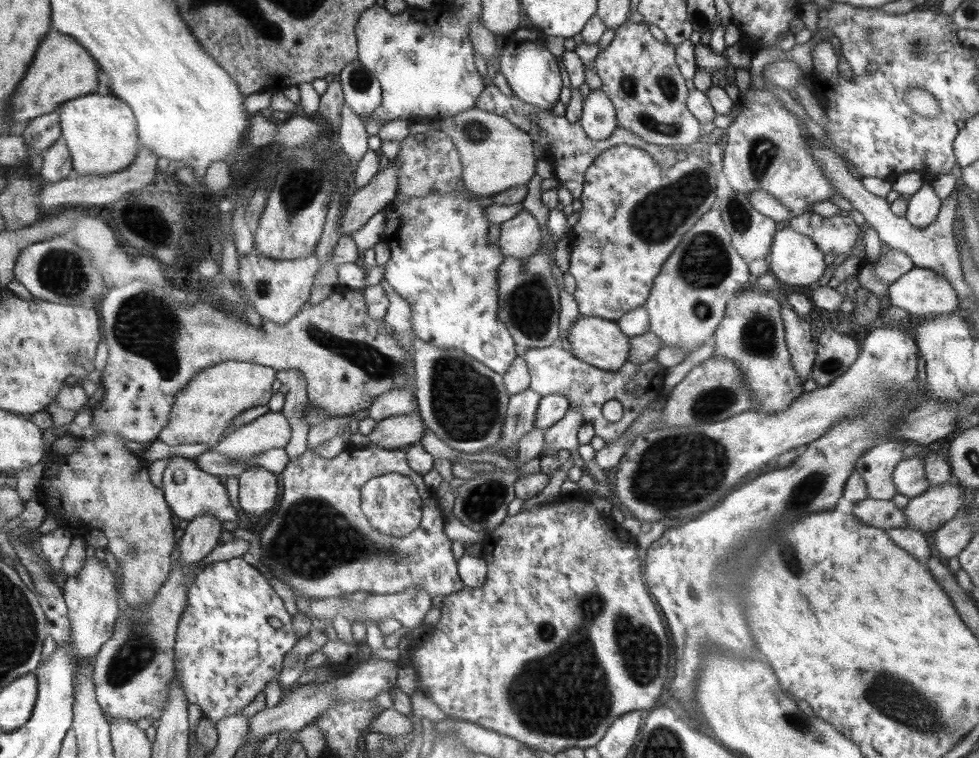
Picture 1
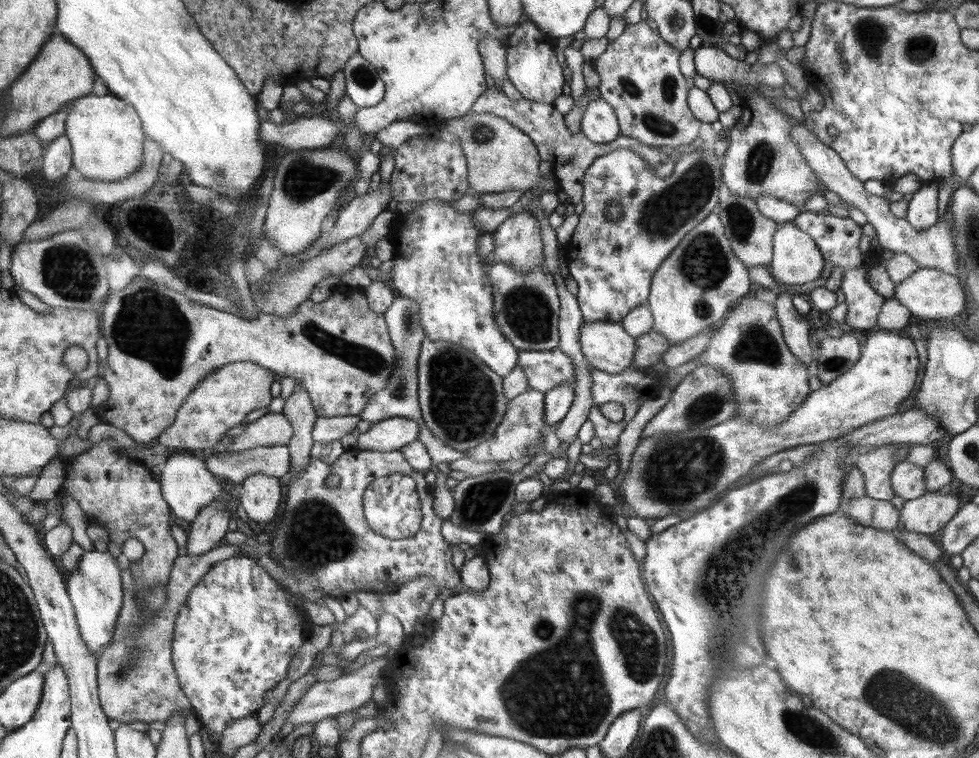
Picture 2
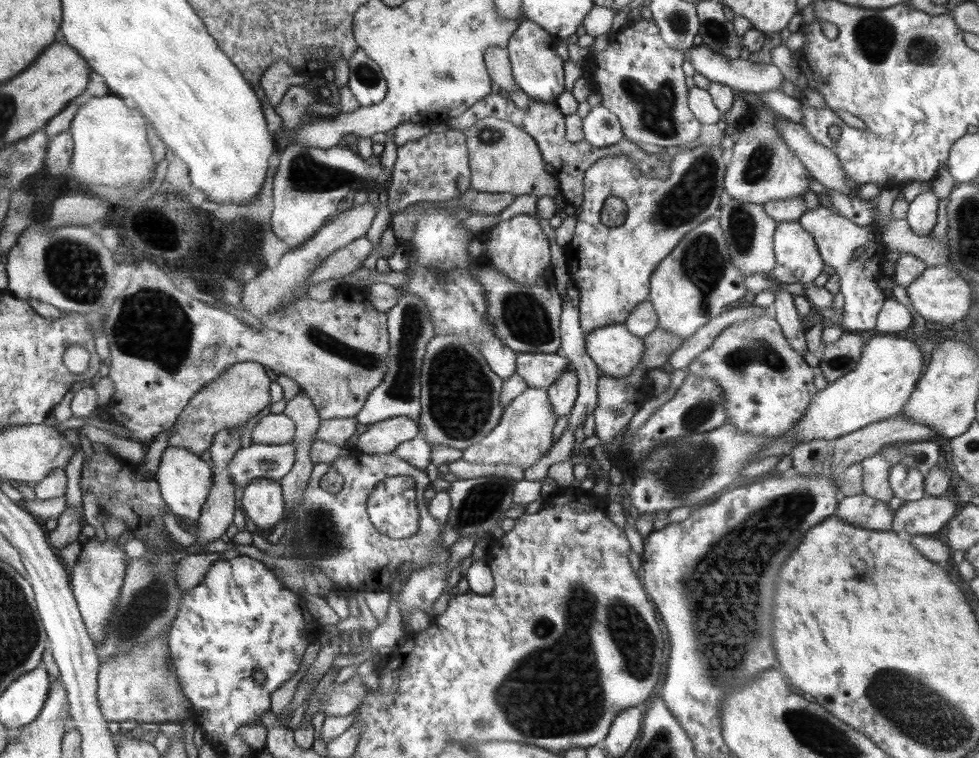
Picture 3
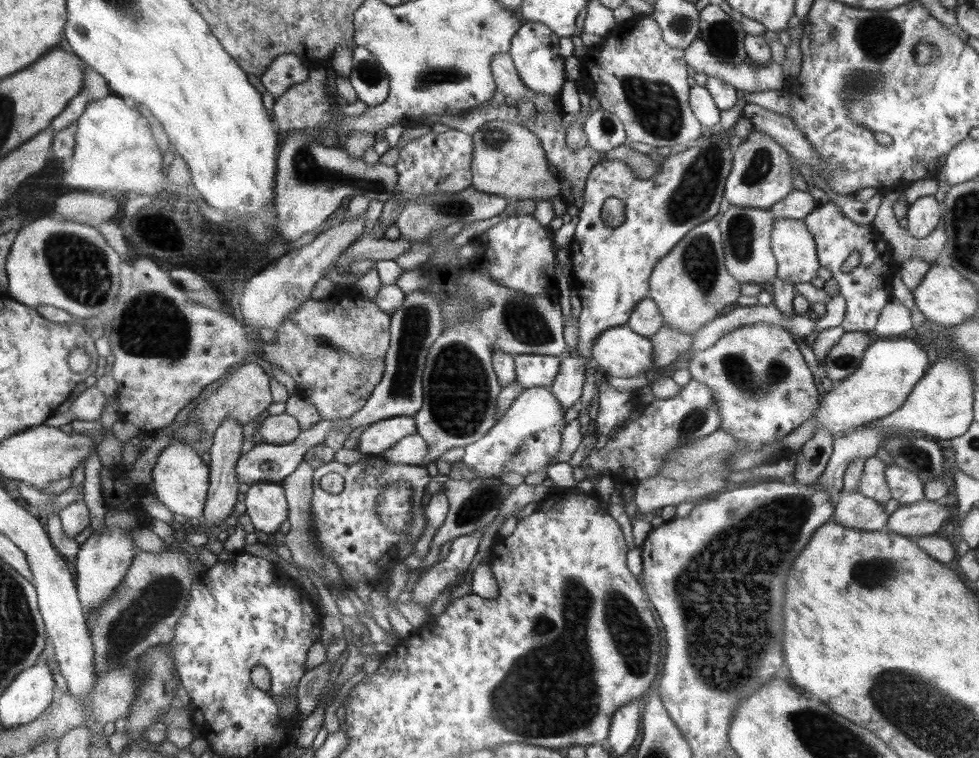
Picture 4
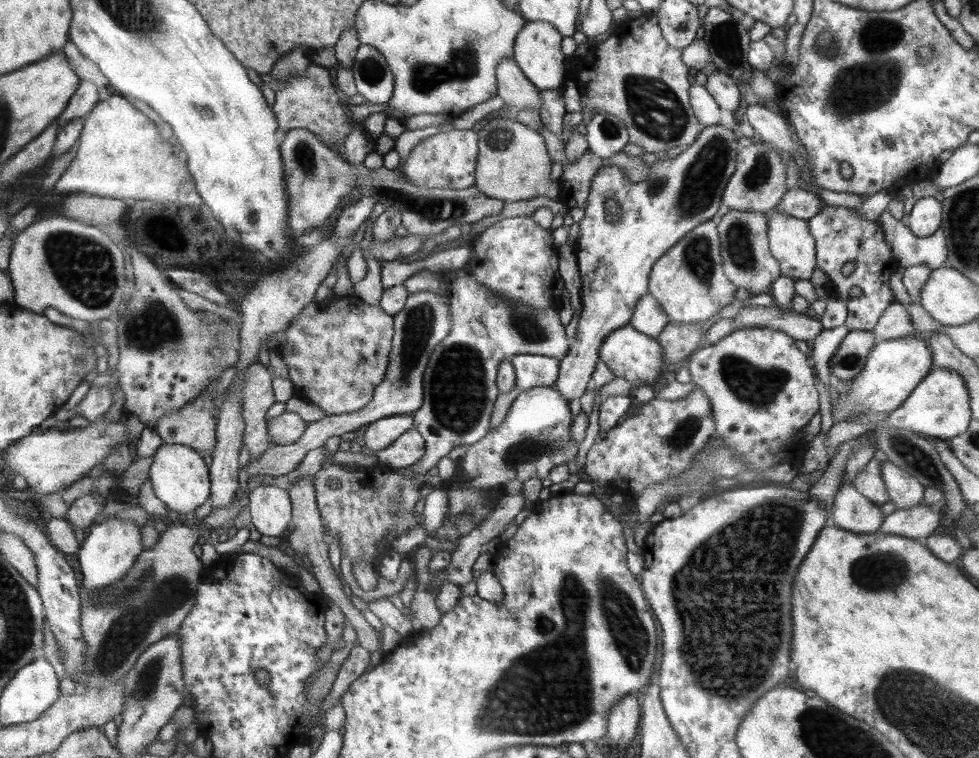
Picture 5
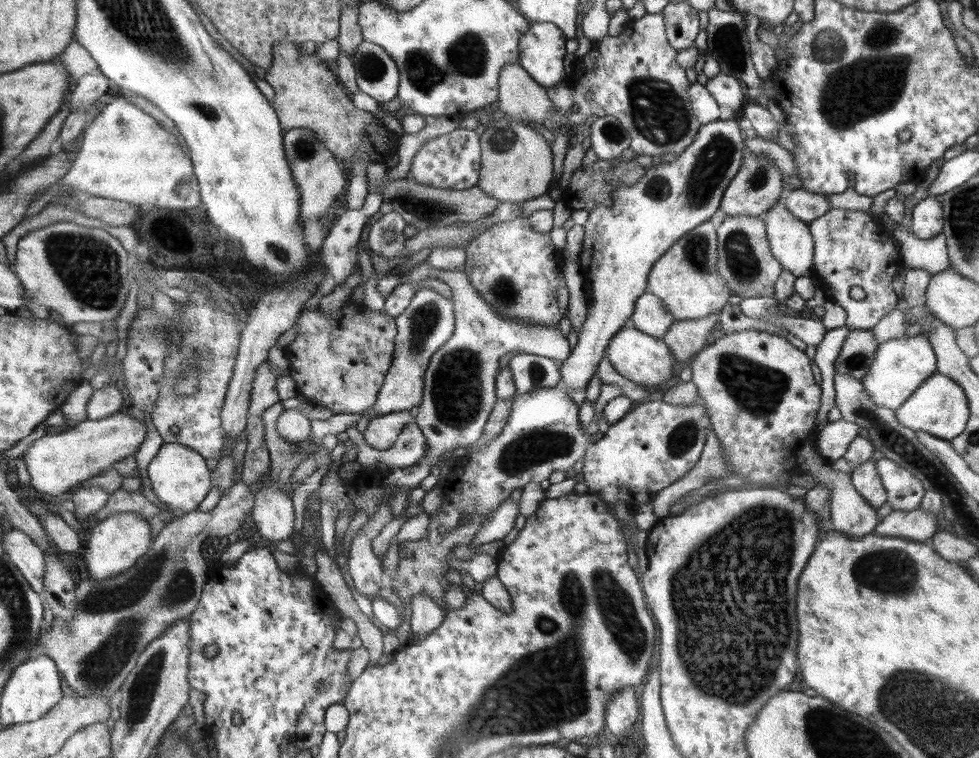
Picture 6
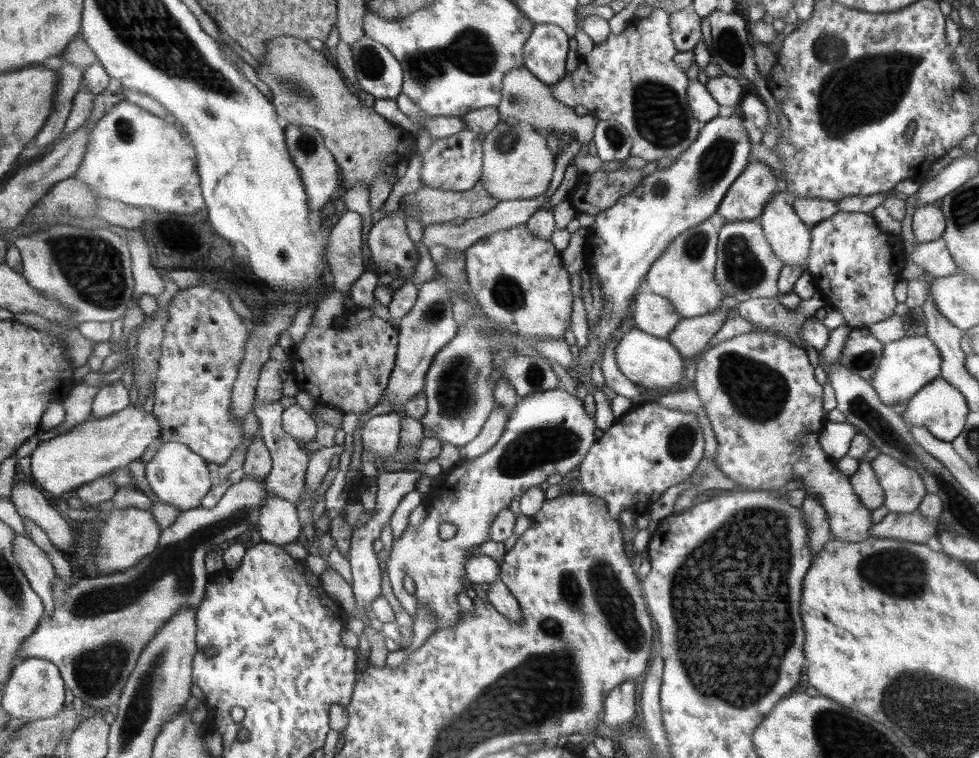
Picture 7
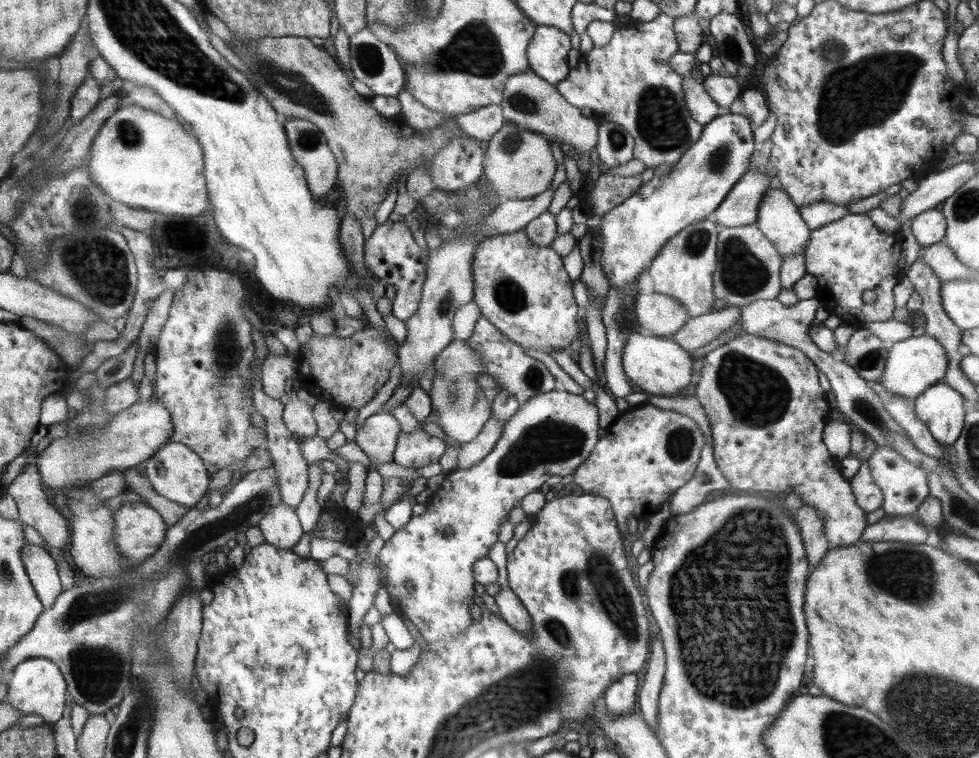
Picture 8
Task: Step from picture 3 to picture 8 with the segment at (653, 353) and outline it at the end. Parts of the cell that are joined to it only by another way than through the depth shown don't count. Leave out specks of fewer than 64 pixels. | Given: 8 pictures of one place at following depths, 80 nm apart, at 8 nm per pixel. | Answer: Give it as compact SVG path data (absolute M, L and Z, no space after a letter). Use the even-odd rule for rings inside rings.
M728 306L709 314L691 317L684 327L672 336L686 352L691 355L698 348L706 346L720 334L724 334L731 326L740 321L740 307Z

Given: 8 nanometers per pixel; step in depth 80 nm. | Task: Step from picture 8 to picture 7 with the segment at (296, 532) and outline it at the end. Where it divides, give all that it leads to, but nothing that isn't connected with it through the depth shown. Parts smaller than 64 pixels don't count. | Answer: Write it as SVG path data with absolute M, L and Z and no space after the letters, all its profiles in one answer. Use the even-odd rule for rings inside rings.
M267 492L257 520L262 541L285 546L303 538L303 530L295 504Z

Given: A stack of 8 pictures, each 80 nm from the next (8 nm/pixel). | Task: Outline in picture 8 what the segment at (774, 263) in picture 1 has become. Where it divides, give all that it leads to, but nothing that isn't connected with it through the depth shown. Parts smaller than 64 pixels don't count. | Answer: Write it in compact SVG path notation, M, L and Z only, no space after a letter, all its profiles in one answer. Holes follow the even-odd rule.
M776 183L764 193L759 204L757 219L754 224L762 231L768 240L772 241L776 252L784 260L786 256L800 254L806 250L810 240L811 230L806 226L799 208Z

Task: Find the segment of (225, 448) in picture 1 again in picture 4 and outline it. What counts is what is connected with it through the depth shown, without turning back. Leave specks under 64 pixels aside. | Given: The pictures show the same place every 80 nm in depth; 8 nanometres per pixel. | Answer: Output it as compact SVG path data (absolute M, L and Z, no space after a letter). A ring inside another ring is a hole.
M284 413L268 415L258 428L264 443L284 445L292 442L301 431L294 416Z

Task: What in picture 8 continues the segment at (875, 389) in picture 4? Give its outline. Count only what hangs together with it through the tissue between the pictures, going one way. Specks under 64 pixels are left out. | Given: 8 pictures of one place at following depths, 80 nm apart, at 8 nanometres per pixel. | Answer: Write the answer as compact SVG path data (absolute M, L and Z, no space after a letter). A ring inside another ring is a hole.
M926 334L911 336L906 340L894 343L889 348L889 355L882 378L878 384L884 386L884 390L892 396L900 396L908 400L915 400L932 385L943 381L948 366L948 355L939 340Z

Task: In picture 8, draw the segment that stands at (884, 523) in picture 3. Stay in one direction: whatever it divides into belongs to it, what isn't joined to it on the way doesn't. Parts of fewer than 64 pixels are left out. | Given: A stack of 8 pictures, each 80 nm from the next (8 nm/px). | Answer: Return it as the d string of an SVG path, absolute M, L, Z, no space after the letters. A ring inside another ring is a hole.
M736 336L703 357L702 375L696 386L696 398L704 407L713 440L713 455L718 468L730 483L730 490L777 497L785 490L799 494L803 504L819 512L829 548L854 545L861 541L867 512L857 505L849 479L841 472L836 456L832 456L821 439L832 411L827 394L821 388L818 369L797 348L762 336Z

